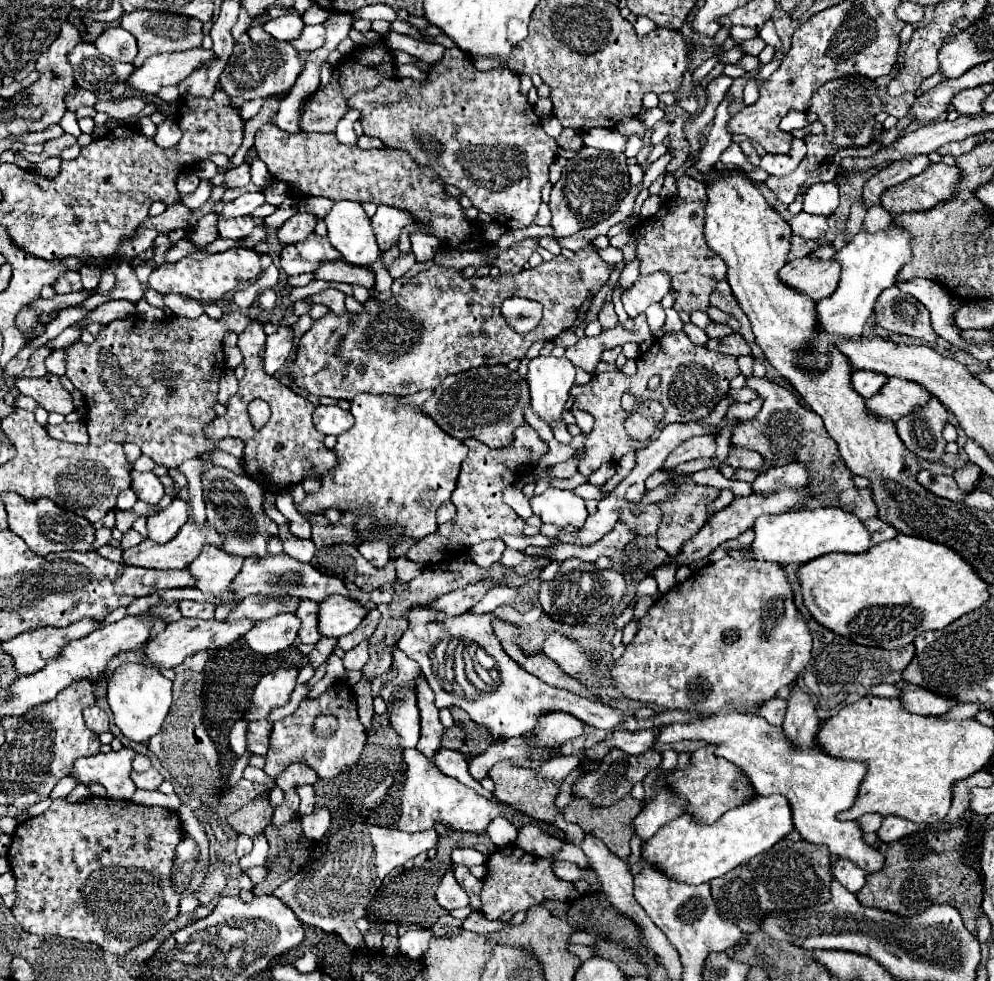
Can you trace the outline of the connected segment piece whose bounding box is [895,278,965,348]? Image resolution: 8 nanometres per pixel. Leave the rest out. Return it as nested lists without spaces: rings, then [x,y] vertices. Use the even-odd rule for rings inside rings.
[[[927,278],[895,282],[895,286],[905,294],[911,294],[913,298],[917,298],[921,304],[925,304],[925,308],[931,312],[933,330],[937,332],[937,336],[945,338],[957,348],[965,348],[965,342],[961,340],[961,334],[959,334],[961,330],[955,323],[956,311],[952,304],[952,296],[943,286]]]

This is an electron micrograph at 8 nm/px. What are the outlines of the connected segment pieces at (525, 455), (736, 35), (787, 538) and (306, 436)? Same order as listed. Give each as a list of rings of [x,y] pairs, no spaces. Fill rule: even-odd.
[[[521,424],[519,428],[515,428],[513,444],[509,444],[505,448],[491,450],[489,446],[475,442],[471,438],[463,440],[463,444],[469,448],[469,452],[461,464],[457,486],[451,496],[451,502],[457,506],[457,516],[455,516],[455,520],[441,524],[435,534],[429,534],[427,538],[419,540],[413,546],[413,554],[411,554],[411,550],[407,550],[405,556],[411,562],[423,564],[423,566],[433,566],[439,562],[449,562],[451,554],[459,554],[459,550],[463,550],[463,548],[471,548],[473,544],[479,544],[489,538],[499,538],[503,532],[523,536],[525,520],[521,520],[515,514],[515,510],[511,510],[511,507],[503,502],[503,490],[509,484],[513,484],[515,478],[521,474],[519,464],[523,464],[523,466],[531,464],[531,468],[537,466],[539,458],[543,454],[547,454],[547,450],[549,450],[547,442],[529,424]],[[505,464],[515,464],[515,466],[505,466]]]
[[[733,26],[733,28],[729,30],[729,36],[731,36],[731,40],[735,40],[735,44],[741,44],[741,42],[745,42],[745,40],[755,38],[757,32],[755,32],[753,28],[747,28],[747,26]]]
[[[817,508],[817,510],[799,510],[783,512],[775,516],[759,516],[753,524],[755,538],[749,550],[727,550],[735,560],[765,560],[777,564],[805,564],[813,558],[819,558],[829,552],[867,552],[871,548],[871,534],[861,524],[861,520],[841,508]]]
[[[251,314],[251,324],[239,334],[237,342],[239,350],[243,352],[243,366],[247,370],[245,378],[239,382],[239,392],[229,400],[227,404],[227,414],[215,418],[207,428],[205,434],[209,440],[219,440],[219,438],[241,438],[245,442],[245,456],[243,456],[243,468],[251,478],[255,478],[263,490],[283,490],[289,488],[291,484],[299,484],[307,476],[321,478],[323,472],[329,470],[329,466],[335,464],[335,452],[327,450],[323,446],[323,438],[313,422],[311,414],[315,406],[297,396],[291,388],[283,386],[275,376],[265,374],[263,370],[263,352],[265,352],[265,332],[263,324],[257,316]],[[255,398],[265,400],[271,406],[271,418],[267,424],[259,430],[253,428],[249,414],[247,414],[247,404]]]

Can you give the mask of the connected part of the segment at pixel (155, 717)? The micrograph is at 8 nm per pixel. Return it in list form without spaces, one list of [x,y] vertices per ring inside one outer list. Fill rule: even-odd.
[[[125,664],[113,674],[107,686],[107,702],[113,712],[113,722],[117,724],[121,734],[131,742],[145,744],[151,736],[159,732],[169,712],[171,680],[167,680],[161,672],[145,668],[141,664]]]

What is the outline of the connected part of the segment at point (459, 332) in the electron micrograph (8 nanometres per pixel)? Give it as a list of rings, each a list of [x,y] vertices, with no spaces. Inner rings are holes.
[[[595,246],[577,250],[571,260],[567,260],[565,256],[557,256],[551,262],[543,262],[537,268],[521,270],[515,276],[463,278],[461,272],[455,268],[433,266],[417,274],[407,286],[403,286],[401,294],[389,300],[389,306],[379,306],[379,300],[371,300],[365,304],[367,308],[359,316],[343,314],[343,318],[339,318],[329,312],[319,318],[311,326],[311,330],[305,332],[299,340],[295,360],[287,368],[287,374],[295,380],[299,388],[307,390],[317,398],[331,396],[337,400],[353,400],[353,396],[361,392],[409,396],[419,390],[433,390],[443,382],[443,378],[451,374],[479,366],[507,364],[513,358],[523,358],[533,342],[553,340],[555,336],[565,332],[577,318],[577,308],[601,290],[611,270],[613,266],[605,264],[597,256]],[[511,296],[525,296],[537,300],[543,306],[543,320],[539,328],[527,334],[519,334],[507,326],[507,320],[501,314],[501,304],[505,298]]]

